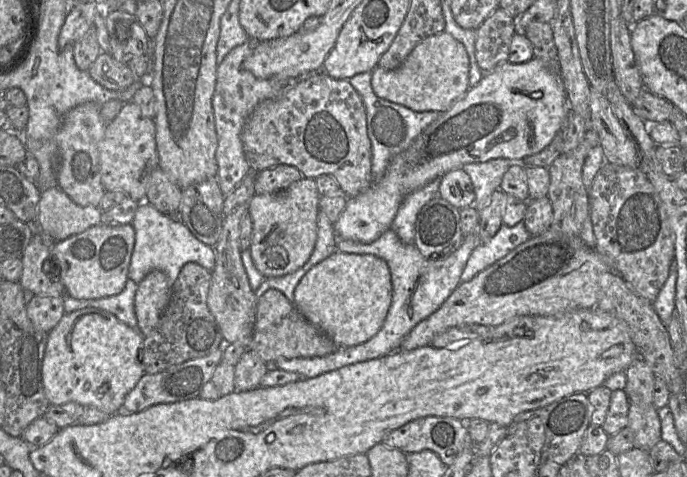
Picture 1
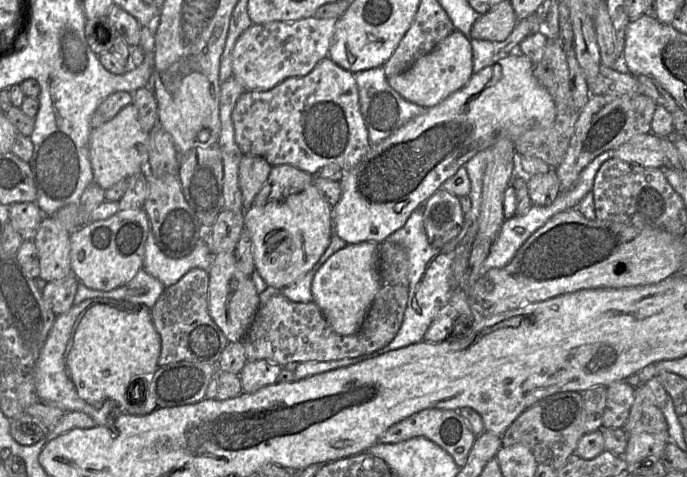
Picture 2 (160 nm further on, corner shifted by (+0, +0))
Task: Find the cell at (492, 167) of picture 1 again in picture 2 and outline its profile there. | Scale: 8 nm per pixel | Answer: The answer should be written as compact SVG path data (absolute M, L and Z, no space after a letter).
M486 149L476 154L465 165L471 182L471 189L469 193L471 209L464 215L464 226L461 232L453 240L445 244L441 249L432 247L427 239L424 228L423 213L420 208L413 211L406 223L386 240L393 241L394 243L403 246L409 257L408 303L404 312L402 324L393 340L386 346L376 351L354 358L318 362L307 361L299 363L294 371L296 380L302 380L316 374L348 367L363 360L384 354L390 350L406 347L424 340L424 335L434 318L441 311L441 309L447 305L453 295L452 268L455 258L460 254L469 254L470 259L471 248L479 229L484 175L489 164L489 160L491 160L491 149Z

